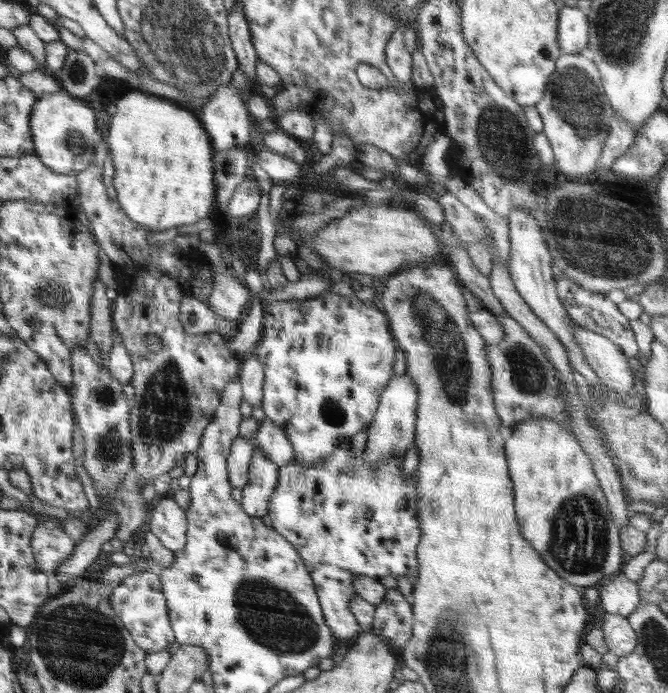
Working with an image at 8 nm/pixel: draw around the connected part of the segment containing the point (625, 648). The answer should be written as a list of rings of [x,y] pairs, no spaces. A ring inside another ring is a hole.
[[[604,613],[602,632],[608,651],[616,654],[618,658],[630,654],[636,648],[638,639],[634,629],[628,623],[627,616]]]

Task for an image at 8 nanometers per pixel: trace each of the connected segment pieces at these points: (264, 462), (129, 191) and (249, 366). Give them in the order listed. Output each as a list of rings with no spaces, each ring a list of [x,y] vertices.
[[[253,440],[253,446],[250,476],[248,483],[242,488],[240,503],[246,514],[266,520],[270,497],[277,486],[279,466],[270,461],[262,449],[258,449],[258,443],[255,440]]]
[[[138,90],[117,100],[106,141],[114,167],[112,185],[125,214],[152,232],[197,224],[214,215],[216,185],[210,140],[201,119],[184,106]]]
[[[245,356],[239,370],[242,383],[242,400],[249,402],[252,407],[260,407],[263,398],[264,371],[256,356]]]

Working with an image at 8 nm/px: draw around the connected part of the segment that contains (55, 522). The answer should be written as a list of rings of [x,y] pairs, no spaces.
[[[27,508],[20,510],[38,517],[38,526],[32,532],[30,548],[39,570],[47,577],[53,578],[54,574],[58,574],[60,566],[72,556],[75,543],[60,528],[60,519],[46,514],[36,514]]]

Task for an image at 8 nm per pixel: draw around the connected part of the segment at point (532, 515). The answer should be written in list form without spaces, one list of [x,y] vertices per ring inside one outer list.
[[[524,420],[506,434],[506,462],[514,489],[516,520],[524,540],[558,576],[577,587],[594,587],[602,578],[619,574],[626,557],[620,546],[619,529],[614,524],[605,494],[600,489],[589,456],[574,433],[554,420]]]

